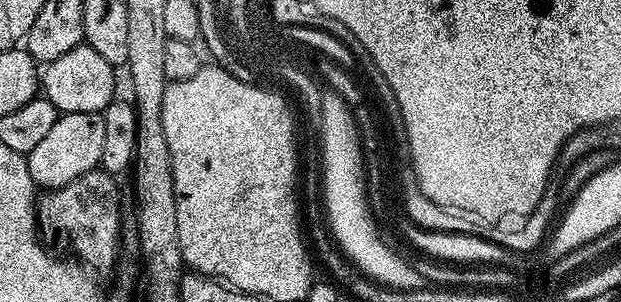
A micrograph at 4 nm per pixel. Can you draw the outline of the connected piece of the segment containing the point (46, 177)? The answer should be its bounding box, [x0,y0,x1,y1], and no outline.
[26,113,105,191]

